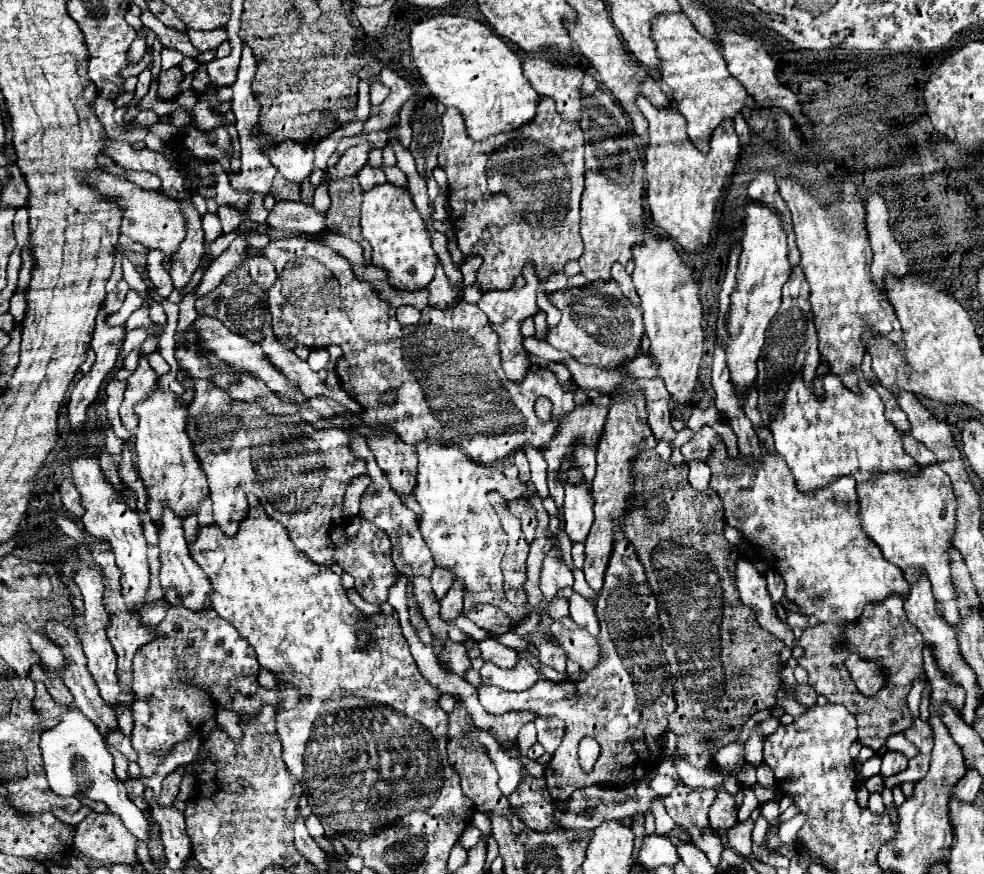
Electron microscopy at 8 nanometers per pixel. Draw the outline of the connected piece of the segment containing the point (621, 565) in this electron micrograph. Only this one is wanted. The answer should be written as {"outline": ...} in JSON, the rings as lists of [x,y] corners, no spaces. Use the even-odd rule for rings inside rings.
{"outline":[[[623,531],[615,533],[615,547],[609,557],[609,565],[605,571],[605,583],[599,591],[599,597],[595,601],[595,613],[601,625],[599,631],[599,645],[603,651],[603,661],[599,667],[587,673],[585,681],[563,681],[563,683],[553,683],[539,679],[531,689],[511,693],[503,691],[499,687],[481,687],[479,689],[479,701],[483,709],[491,715],[503,715],[509,711],[535,711],[539,717],[559,717],[567,723],[567,733],[563,737],[561,747],[555,751],[551,763],[545,767],[545,779],[547,779],[547,789],[553,797],[553,801],[567,803],[571,799],[571,793],[575,789],[583,789],[589,785],[607,785],[607,787],[619,787],[623,785],[621,773],[629,773],[631,769],[643,765],[643,769],[649,769],[657,765],[659,757],[651,755],[661,755],[663,753],[663,737],[667,733],[667,717],[675,711],[675,699],[673,699],[673,687],[669,683],[667,675],[657,675],[659,669],[667,667],[667,659],[663,653],[661,645],[653,645],[653,635],[659,633],[659,613],[657,613],[657,601],[653,597],[653,591],[647,583],[645,571],[641,561],[637,559],[637,553],[633,545],[627,541]],[[583,737],[593,737],[601,745],[601,755],[595,763],[595,769],[591,773],[585,773],[579,765],[577,749]],[[641,745],[647,751],[647,757],[641,757],[639,749]]]}

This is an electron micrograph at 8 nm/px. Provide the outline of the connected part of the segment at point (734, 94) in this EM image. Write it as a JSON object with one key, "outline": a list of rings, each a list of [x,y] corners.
{"outline":[[[685,13],[659,15],[653,21],[653,39],[661,59],[661,79],[673,93],[675,107],[687,119],[689,139],[705,153],[711,133],[727,119],[735,119],[743,109],[757,109],[745,87],[731,77],[719,47],[697,33]]]}

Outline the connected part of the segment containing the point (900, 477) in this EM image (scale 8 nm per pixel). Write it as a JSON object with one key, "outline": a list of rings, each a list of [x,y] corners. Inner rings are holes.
{"outline":[[[929,465],[929,467],[921,467],[921,473],[917,477],[905,477],[903,473],[881,473],[875,481],[869,481],[869,483],[859,483],[857,485],[857,491],[859,491],[859,507],[861,507],[861,519],[863,519],[863,529],[865,533],[879,545],[879,549],[883,551],[883,557],[887,561],[891,561],[893,565],[897,565],[901,571],[903,571],[903,577],[913,585],[919,581],[919,577],[925,573],[929,583],[931,583],[931,589],[933,589],[933,595],[935,595],[935,601],[941,603],[941,615],[943,619],[949,623],[949,625],[959,625],[961,623],[961,617],[959,617],[959,607],[957,607],[957,591],[953,589],[953,579],[951,579],[951,557],[949,557],[949,549],[951,549],[951,541],[953,541],[953,535],[955,535],[955,525],[957,525],[957,501],[955,501],[955,493],[953,493],[953,485],[949,481],[949,475],[939,467],[939,465]]]}

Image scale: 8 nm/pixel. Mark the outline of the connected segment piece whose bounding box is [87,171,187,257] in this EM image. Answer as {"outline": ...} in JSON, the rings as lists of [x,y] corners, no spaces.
{"outline":[[[93,171],[87,181],[101,193],[107,193],[109,197],[115,199],[117,205],[123,207],[123,225],[121,225],[121,233],[139,241],[141,245],[149,247],[149,249],[159,249],[165,257],[171,257],[171,253],[175,253],[175,249],[179,249],[187,227],[183,221],[183,213],[177,205],[177,201],[169,199],[167,195],[159,193],[159,191],[145,191],[139,189],[137,185],[133,185],[131,181],[123,179],[123,177],[115,177],[109,173],[99,173]]]}

